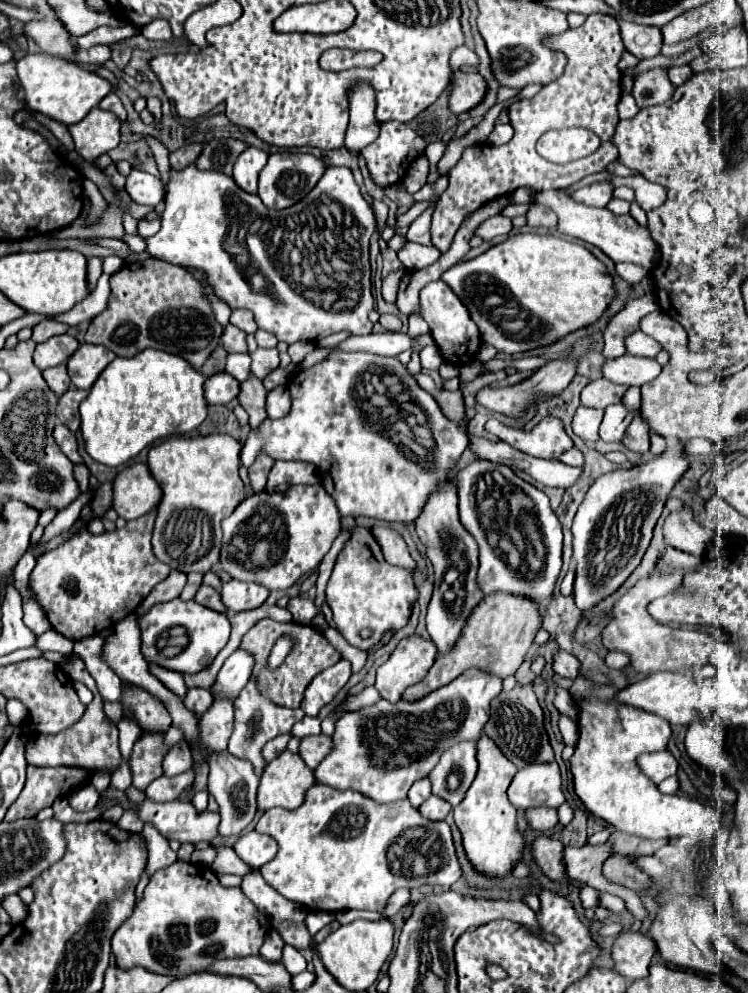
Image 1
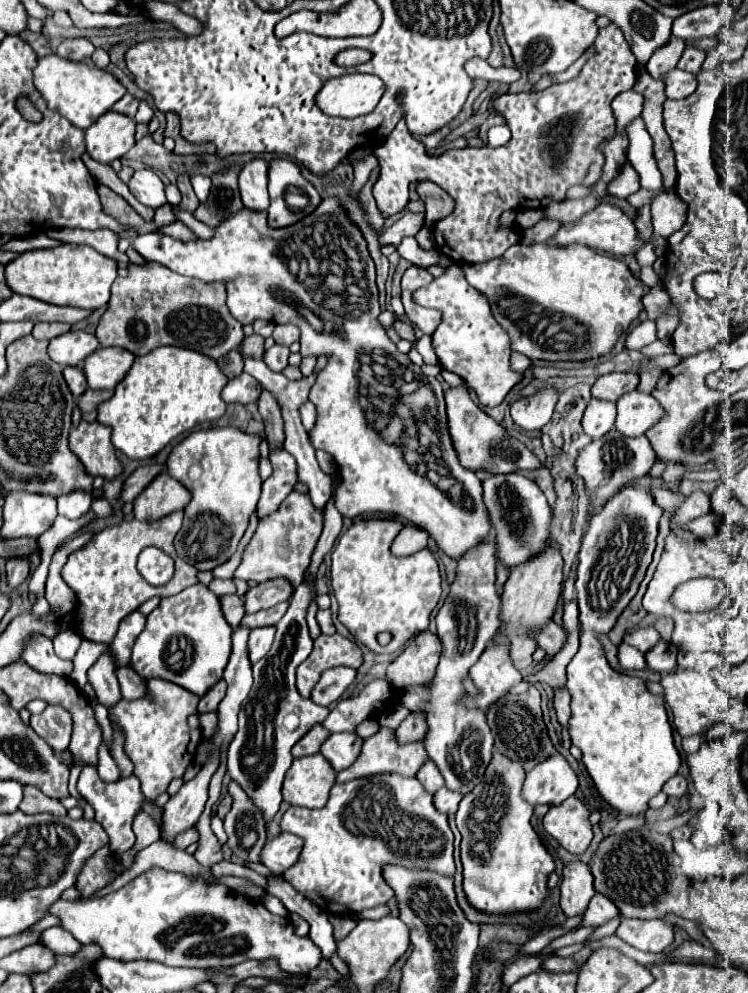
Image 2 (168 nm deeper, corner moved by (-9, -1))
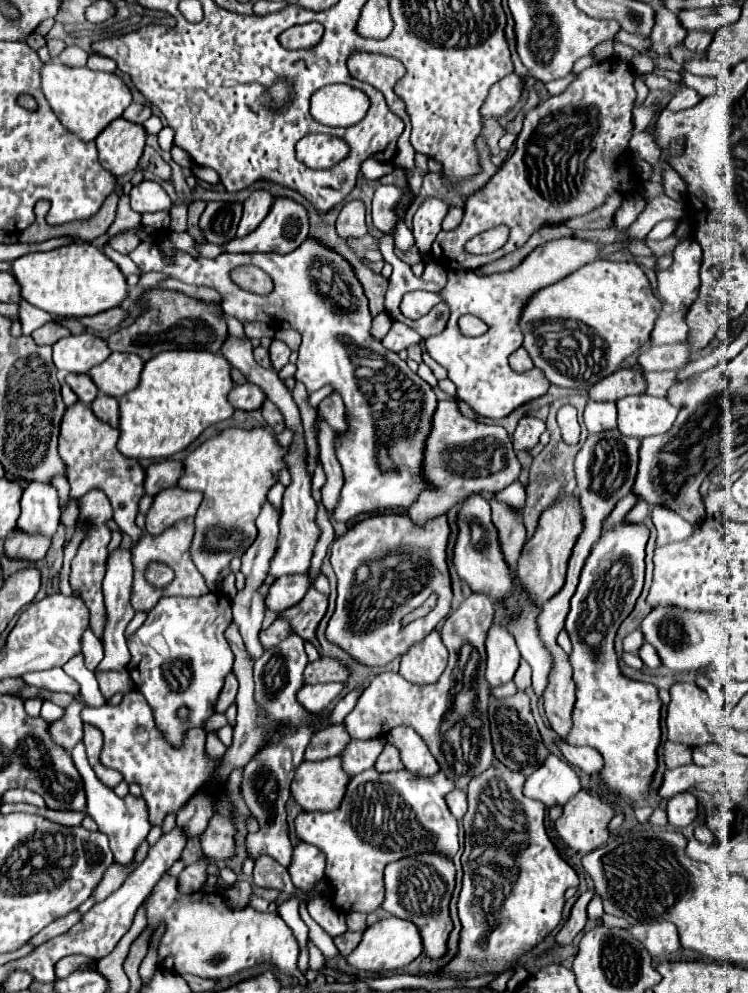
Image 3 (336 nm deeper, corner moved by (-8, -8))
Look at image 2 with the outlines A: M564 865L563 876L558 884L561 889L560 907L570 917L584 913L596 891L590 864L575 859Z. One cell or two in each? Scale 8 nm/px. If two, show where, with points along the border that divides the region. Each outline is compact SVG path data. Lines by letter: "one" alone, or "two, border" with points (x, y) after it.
A: one

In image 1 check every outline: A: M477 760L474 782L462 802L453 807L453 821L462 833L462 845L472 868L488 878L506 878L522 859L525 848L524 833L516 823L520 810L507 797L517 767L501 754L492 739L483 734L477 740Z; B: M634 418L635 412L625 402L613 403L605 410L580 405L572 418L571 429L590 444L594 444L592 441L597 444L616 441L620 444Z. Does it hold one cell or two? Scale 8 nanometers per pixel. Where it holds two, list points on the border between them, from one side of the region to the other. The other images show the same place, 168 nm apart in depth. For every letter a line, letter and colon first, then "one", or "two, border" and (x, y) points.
A: one
B: two, border (604, 410), (598, 427), (600, 442)

